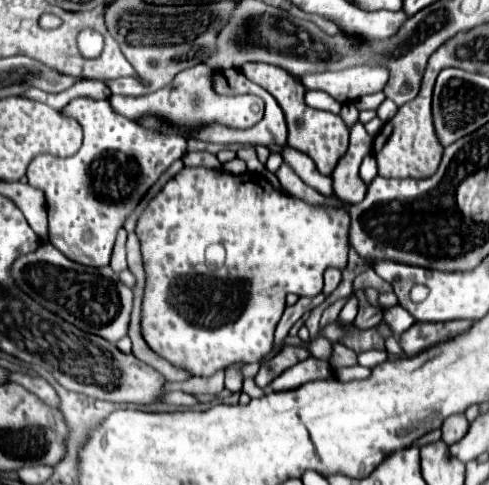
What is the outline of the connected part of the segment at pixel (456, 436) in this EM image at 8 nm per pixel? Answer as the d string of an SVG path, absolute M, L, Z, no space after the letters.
M463 413L451 415L449 419L445 419L445 423L443 423L443 427L441 427L441 433L443 433L441 439L443 439L445 443L453 445L453 443L457 443L457 441L467 433L467 429L469 429L469 421L465 419Z

